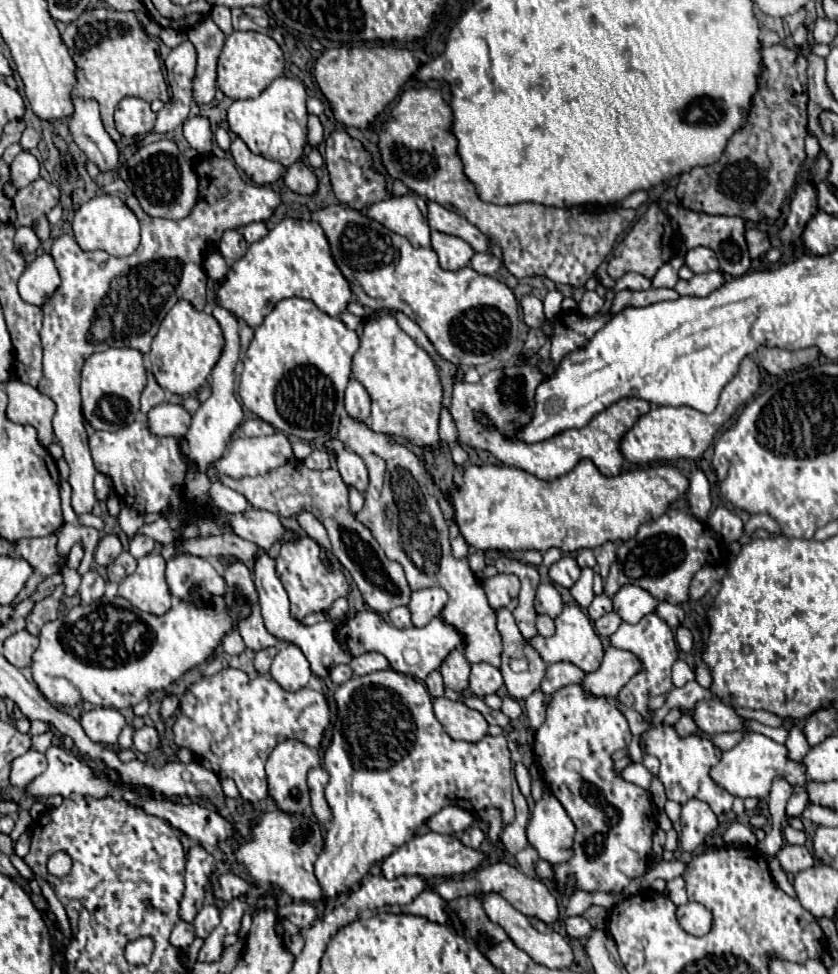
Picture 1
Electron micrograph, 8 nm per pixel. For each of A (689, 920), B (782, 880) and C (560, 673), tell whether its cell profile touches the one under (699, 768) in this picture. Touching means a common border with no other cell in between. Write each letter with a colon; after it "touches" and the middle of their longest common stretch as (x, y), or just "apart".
A: apart
B: apart
C: apart

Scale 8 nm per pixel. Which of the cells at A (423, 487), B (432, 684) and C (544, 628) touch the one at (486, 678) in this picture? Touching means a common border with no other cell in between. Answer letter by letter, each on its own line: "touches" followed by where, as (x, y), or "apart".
A: touches (486, 662)
B: apart
C: apart

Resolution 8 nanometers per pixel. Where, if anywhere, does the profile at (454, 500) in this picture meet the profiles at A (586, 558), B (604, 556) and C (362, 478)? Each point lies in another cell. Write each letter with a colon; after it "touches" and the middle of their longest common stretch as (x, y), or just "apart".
A: touches (583, 548)
B: touches (604, 543)
C: apart

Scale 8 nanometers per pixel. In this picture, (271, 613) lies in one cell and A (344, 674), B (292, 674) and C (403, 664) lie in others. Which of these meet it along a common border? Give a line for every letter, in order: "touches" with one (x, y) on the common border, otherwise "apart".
A: touches (335, 666)
B: touches (304, 656)
C: touches (343, 644)

